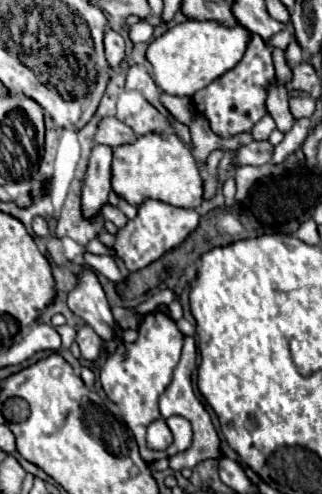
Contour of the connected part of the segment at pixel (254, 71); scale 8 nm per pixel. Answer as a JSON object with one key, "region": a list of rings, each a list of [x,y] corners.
{"region":[[[251,34],[248,48],[243,58],[237,62],[237,66],[227,70],[227,74],[221,74],[219,78],[215,78],[215,82],[193,94],[191,100],[195,112],[209,120],[209,126],[217,136],[231,138],[241,132],[251,132],[251,128],[267,114],[265,100],[269,86],[275,78],[271,52],[273,46],[269,46],[261,36]]]}

